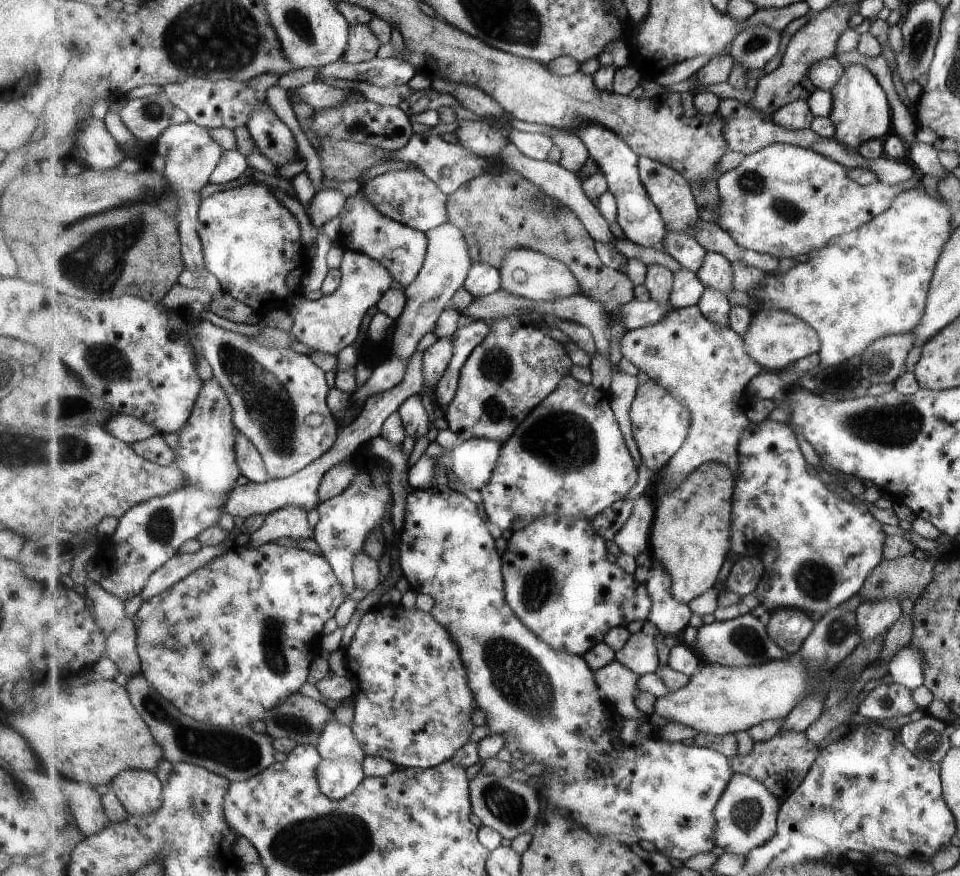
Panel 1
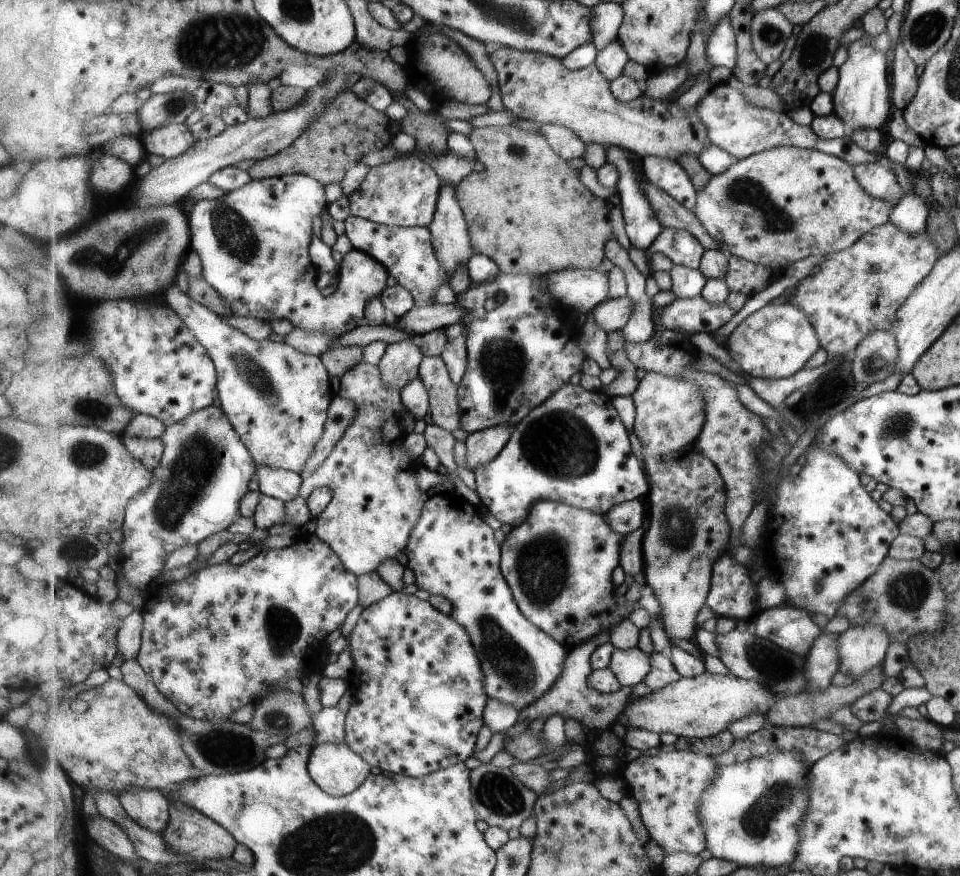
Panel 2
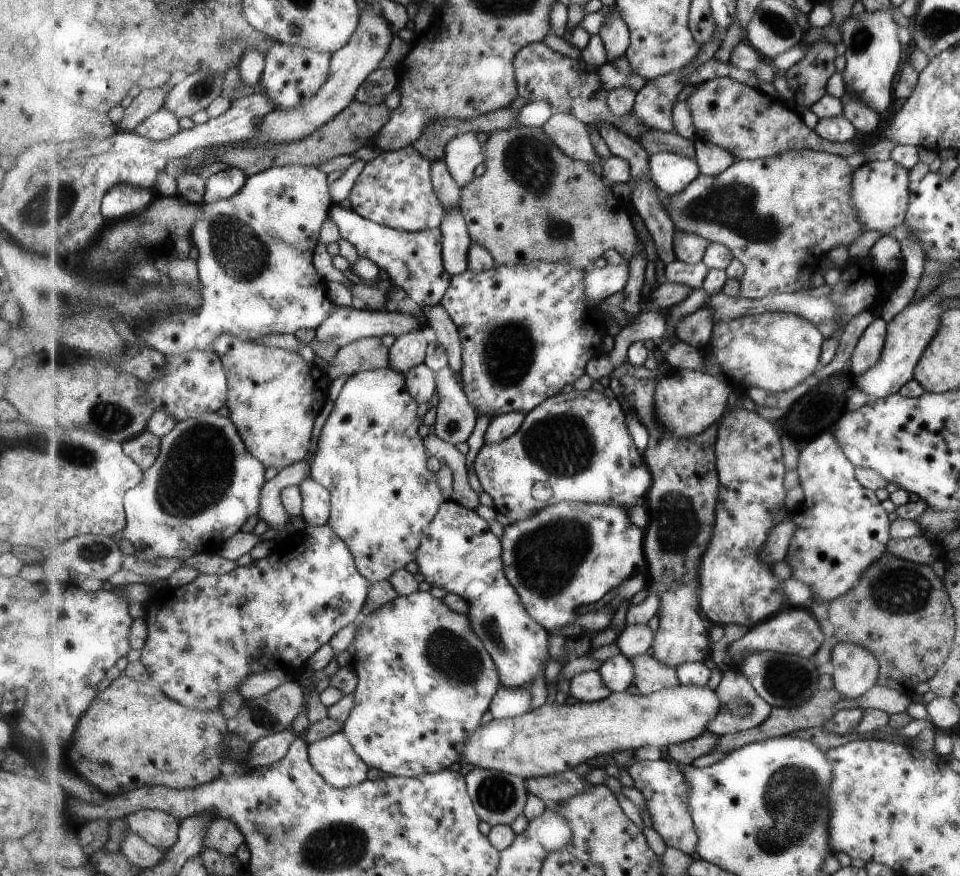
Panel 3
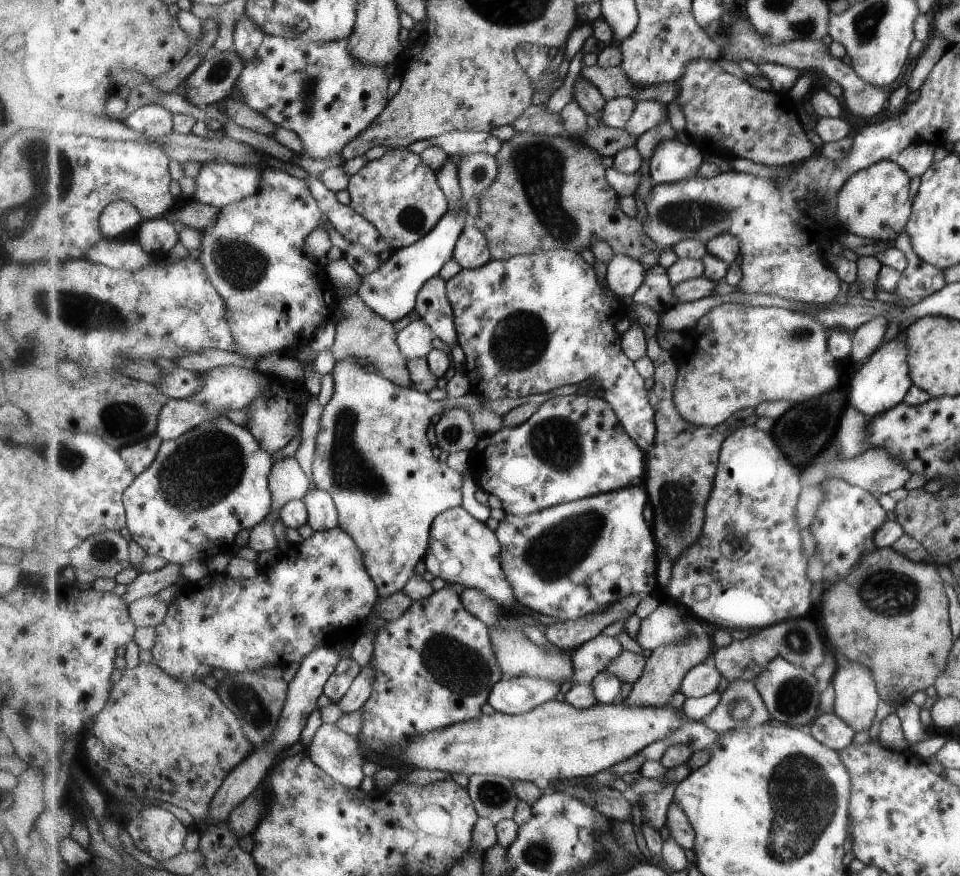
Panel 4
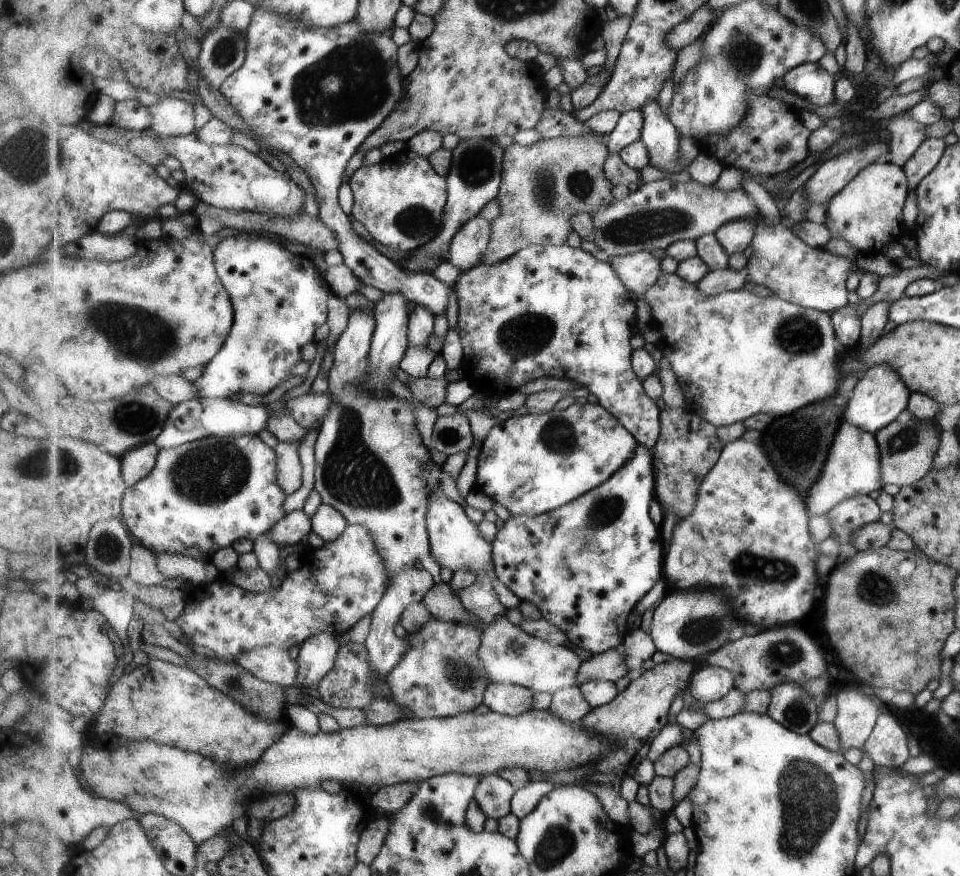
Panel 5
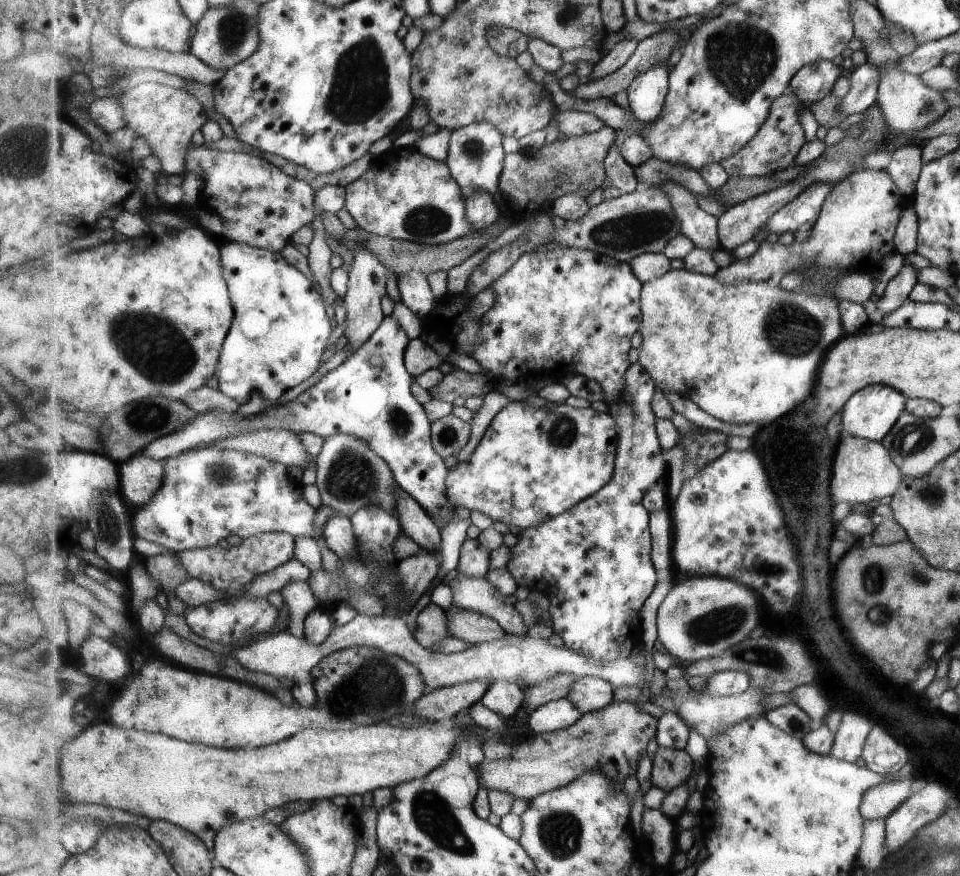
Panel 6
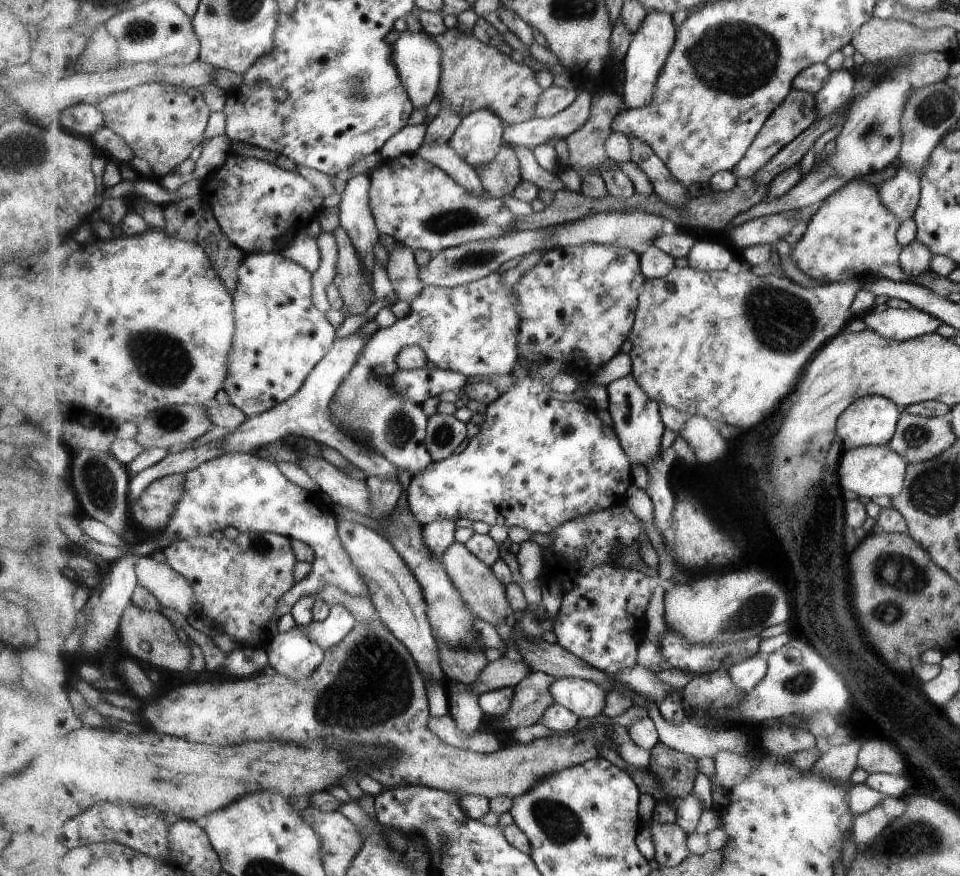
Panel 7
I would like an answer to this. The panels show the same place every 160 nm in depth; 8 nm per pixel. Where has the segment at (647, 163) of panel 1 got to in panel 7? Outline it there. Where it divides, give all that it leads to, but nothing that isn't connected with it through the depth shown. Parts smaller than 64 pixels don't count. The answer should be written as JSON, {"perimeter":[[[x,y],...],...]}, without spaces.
{"perimeter":[[[651,11],[643,21],[643,26],[634,34],[624,57],[627,78],[624,80],[623,98],[629,109],[642,109],[654,99],[659,75],[675,46],[678,30],[675,30],[673,16],[659,11]]]}

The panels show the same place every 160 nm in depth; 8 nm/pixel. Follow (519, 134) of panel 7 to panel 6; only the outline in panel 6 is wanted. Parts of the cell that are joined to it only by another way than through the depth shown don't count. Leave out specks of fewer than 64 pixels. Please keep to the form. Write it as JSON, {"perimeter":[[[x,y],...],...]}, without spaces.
{"perimeter":[[[557,111],[554,122],[567,138],[596,133],[609,126],[600,116],[583,111]]]}

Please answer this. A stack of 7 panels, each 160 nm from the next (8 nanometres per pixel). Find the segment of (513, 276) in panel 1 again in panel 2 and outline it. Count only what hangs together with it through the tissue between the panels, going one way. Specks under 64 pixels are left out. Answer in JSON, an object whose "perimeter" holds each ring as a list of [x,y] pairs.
{"perimeter":[[[567,269],[547,276],[550,295],[570,310],[587,315],[596,304],[608,299],[609,273],[602,269]]]}

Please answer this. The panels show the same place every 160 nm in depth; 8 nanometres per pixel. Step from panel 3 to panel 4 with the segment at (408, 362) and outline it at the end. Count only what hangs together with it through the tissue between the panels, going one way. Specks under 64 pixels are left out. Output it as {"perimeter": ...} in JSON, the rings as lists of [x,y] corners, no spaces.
{"perimeter":[[[420,317],[420,319],[409,323],[402,331],[398,332],[400,349],[408,359],[426,358],[435,348],[433,342],[438,334],[423,318]]]}

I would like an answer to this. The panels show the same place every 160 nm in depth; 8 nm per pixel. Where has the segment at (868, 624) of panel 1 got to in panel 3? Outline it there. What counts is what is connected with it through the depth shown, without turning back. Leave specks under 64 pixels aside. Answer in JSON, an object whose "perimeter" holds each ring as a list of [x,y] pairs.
{"perimeter":[[[850,642],[833,647],[834,687],[846,698],[859,696],[876,683],[878,662],[866,648]]]}

